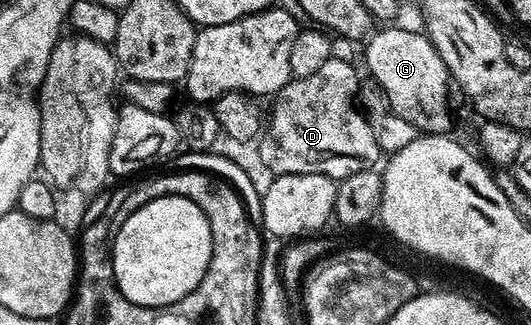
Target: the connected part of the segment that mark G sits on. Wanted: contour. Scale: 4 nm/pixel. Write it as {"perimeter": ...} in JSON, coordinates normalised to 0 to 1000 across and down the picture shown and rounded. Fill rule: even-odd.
{"perimeter":[[[740,86],[697,102],[685,132],[693,237],[718,268],[740,342],[759,357],[759,369],[772,375],[787,406],[844,415],[853,363],[846,354],[849,243],[842,197],[834,197],[827,160],[798,102],[733,89]]]}

